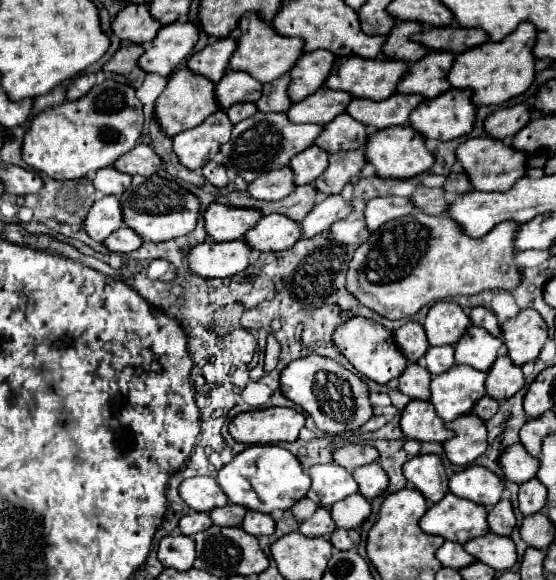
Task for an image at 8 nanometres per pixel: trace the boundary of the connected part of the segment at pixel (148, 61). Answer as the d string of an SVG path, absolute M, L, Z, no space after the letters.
M172 22L162 26L156 40L152 40L152 46L142 54L140 68L162 76L172 74L176 66L190 56L198 36L198 26L192 22Z

